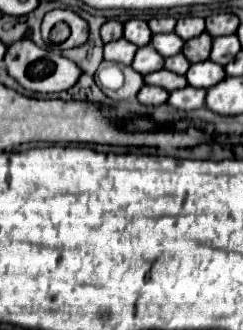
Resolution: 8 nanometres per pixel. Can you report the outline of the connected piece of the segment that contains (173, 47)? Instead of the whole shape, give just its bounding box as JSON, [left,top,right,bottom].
[151,32,185,58]

